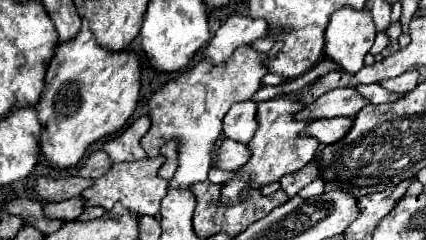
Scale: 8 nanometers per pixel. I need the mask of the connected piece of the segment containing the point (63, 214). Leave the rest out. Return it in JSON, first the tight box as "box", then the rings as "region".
{"box":[44,198,84,220],"region":[[[70,198],[64,202],[54,202],[54,204],[44,204],[46,216],[52,218],[62,218],[62,220],[76,220],[84,212],[84,198]]]}

